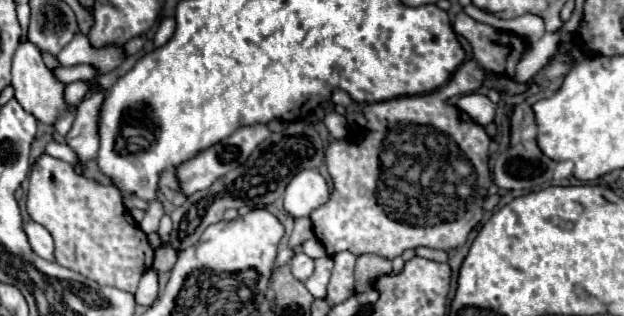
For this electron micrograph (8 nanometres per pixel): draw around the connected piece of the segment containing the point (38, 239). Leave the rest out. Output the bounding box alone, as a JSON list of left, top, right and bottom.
[24,220,54,260]

